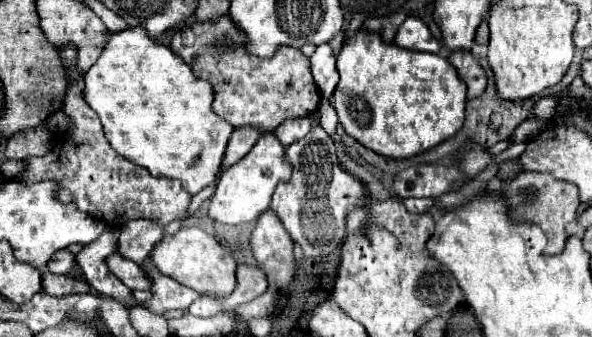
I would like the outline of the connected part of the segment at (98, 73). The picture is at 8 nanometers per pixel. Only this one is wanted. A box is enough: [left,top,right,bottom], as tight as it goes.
[84,26,234,196]

